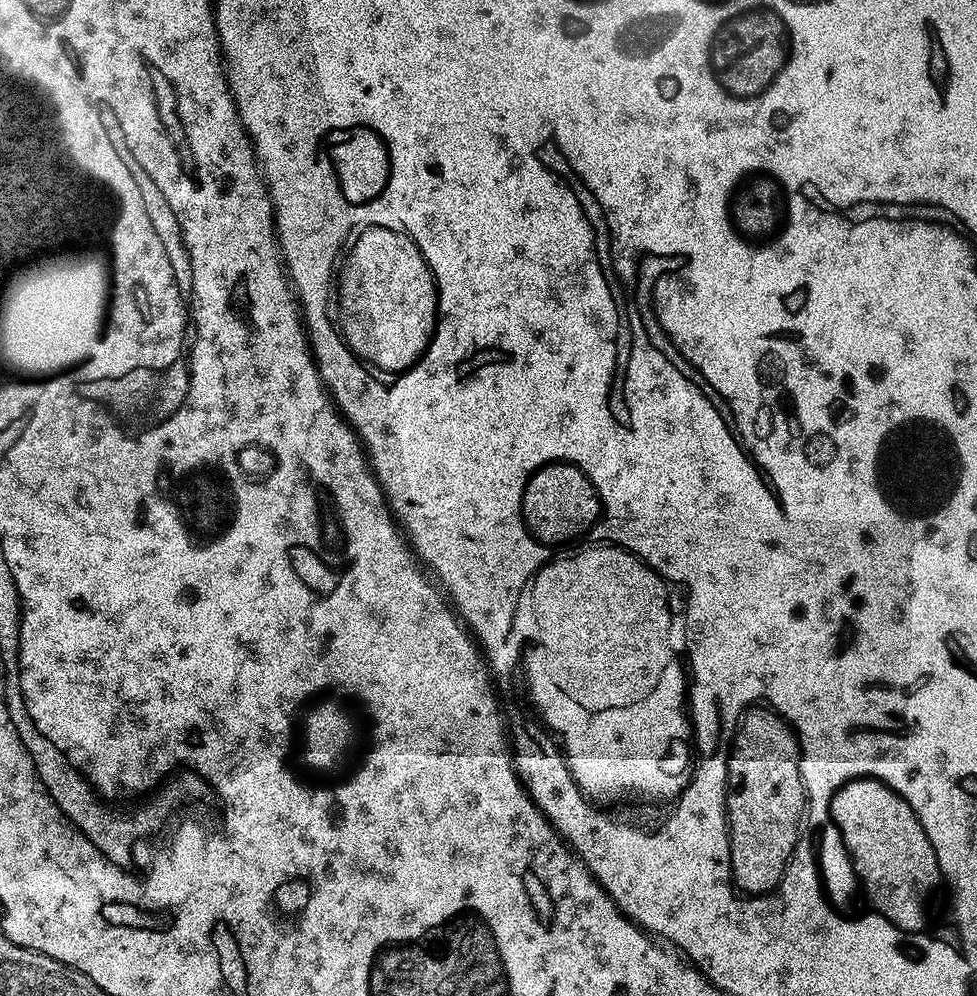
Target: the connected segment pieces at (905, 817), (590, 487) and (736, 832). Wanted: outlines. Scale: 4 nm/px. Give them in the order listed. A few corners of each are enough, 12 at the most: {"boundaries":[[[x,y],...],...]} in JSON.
{"boundaries":[[[880,784],[836,789],[876,908],[924,924],[936,860]],[[568,457],[541,462],[523,490],[522,527],[550,554],[572,552],[607,511]],[[767,706],[734,729],[735,887],[776,891],[807,803],[800,742]]]}

